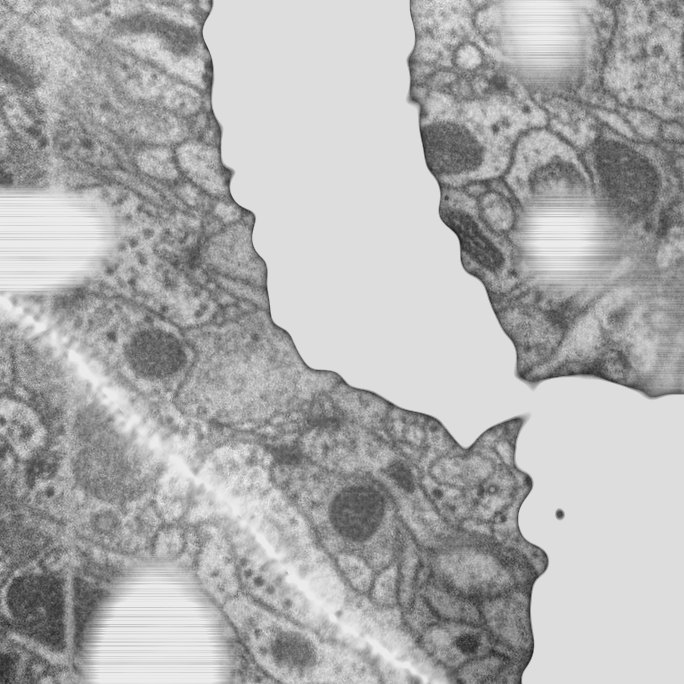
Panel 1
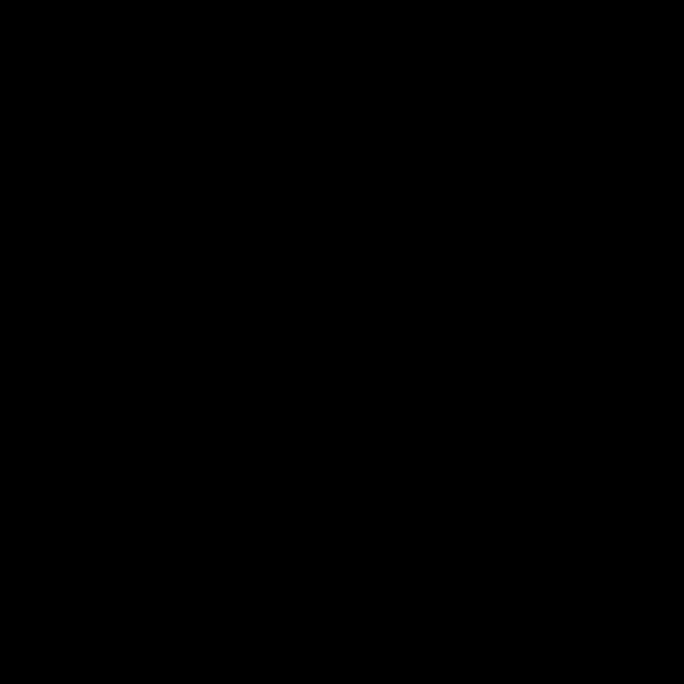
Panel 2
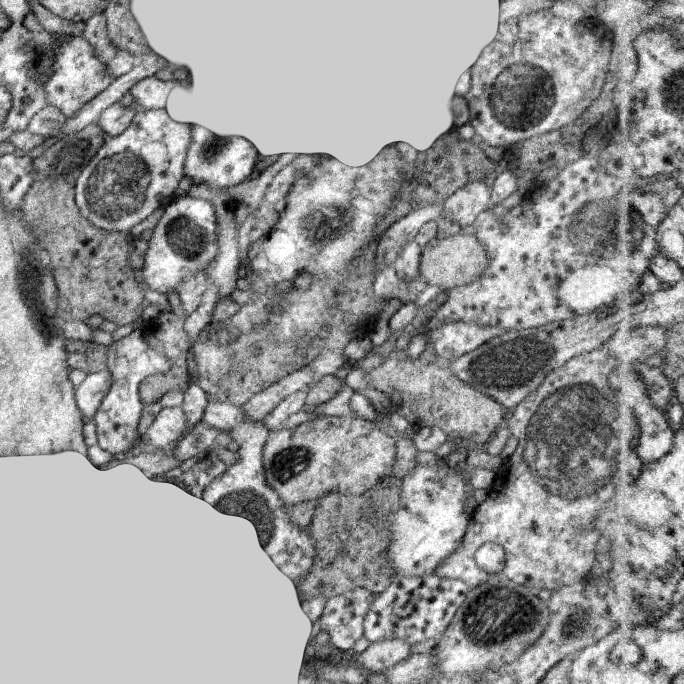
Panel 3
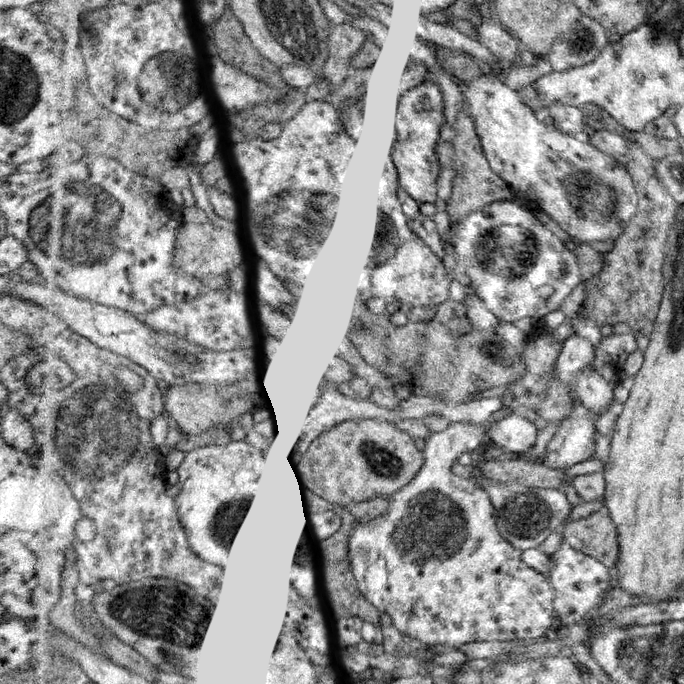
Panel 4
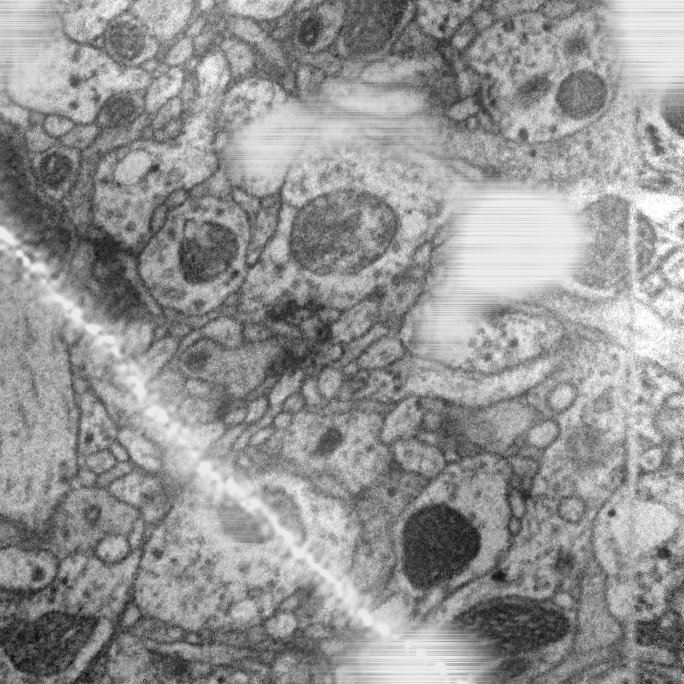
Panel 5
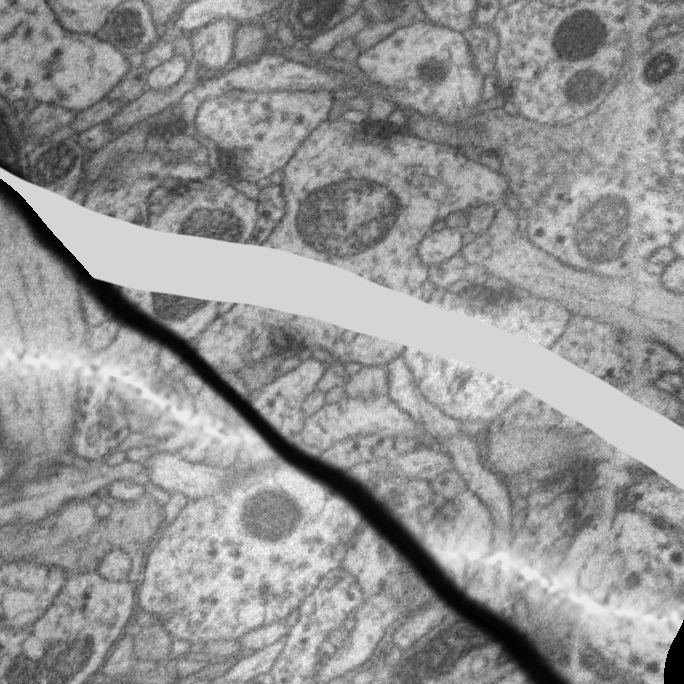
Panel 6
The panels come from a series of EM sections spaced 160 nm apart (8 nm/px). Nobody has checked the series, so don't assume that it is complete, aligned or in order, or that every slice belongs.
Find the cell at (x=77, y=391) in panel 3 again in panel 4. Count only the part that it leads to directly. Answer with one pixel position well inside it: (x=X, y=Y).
(x=588, y=386)

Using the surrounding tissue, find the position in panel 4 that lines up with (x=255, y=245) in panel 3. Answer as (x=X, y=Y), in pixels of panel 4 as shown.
(x=430, y=252)

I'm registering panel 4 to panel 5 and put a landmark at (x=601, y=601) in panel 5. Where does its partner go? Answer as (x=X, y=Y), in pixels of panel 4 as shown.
(x=72, y=586)

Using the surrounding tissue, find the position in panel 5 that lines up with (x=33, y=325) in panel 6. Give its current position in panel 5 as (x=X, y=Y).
(x=1, y=316)

